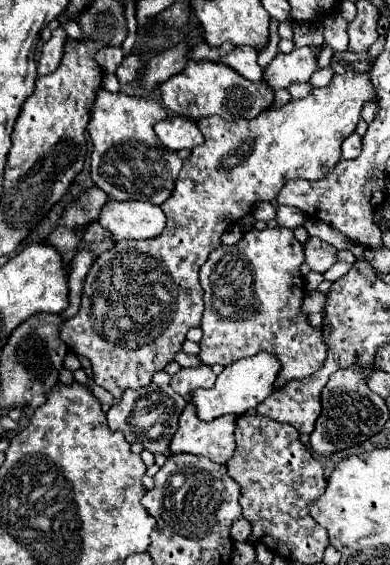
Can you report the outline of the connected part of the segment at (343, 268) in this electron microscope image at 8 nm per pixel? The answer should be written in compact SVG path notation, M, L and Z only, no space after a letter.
M337 262L333 268L329 268L329 272L325 274L325 280L331 280L331 282L339 280L341 276L345 276L345 272L347 272L351 266L353 266L353 264L347 264L347 262Z

